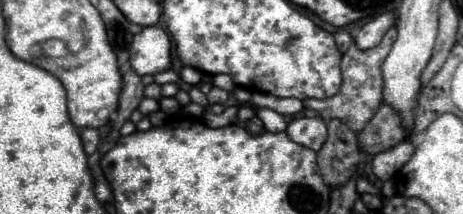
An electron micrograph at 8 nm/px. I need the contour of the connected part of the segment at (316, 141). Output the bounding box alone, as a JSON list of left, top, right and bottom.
[286,118,328,152]

